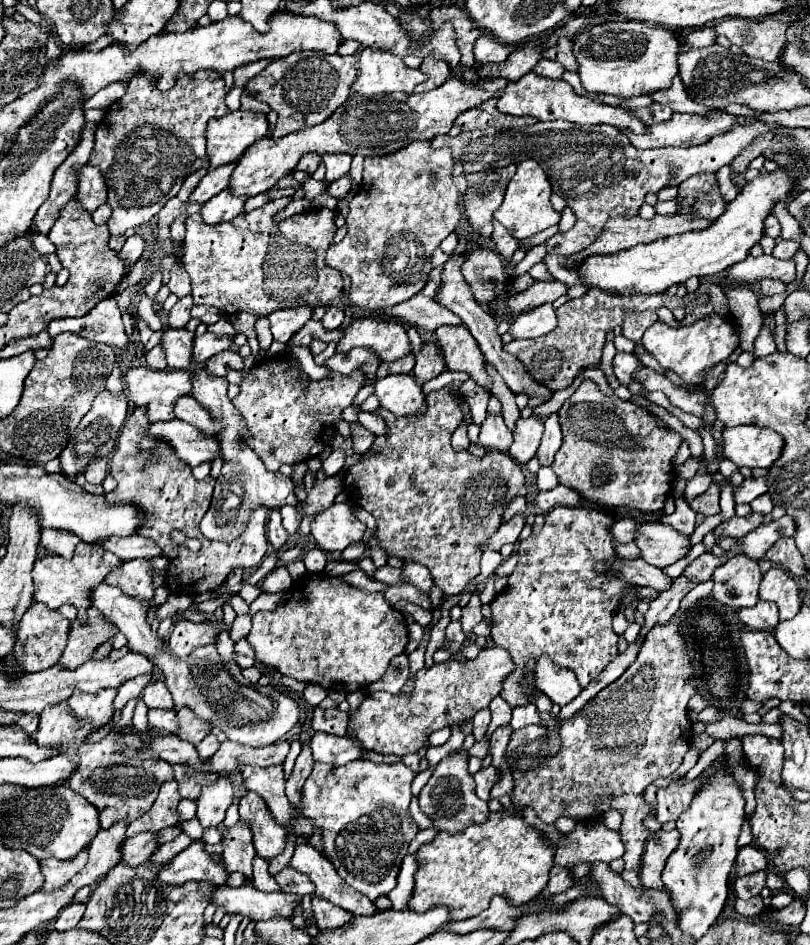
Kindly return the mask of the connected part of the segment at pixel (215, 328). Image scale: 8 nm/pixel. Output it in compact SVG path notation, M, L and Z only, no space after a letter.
M226 318L218 320L216 324L210 324L210 326L207 327L207 330L214 334L230 334L230 336L234 336L234 334L236 334L234 326L232 326Z

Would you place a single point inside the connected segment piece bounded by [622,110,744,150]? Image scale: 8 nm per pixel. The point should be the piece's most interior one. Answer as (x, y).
(685, 130)

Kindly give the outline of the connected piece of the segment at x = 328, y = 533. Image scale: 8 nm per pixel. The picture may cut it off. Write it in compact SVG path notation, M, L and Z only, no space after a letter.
M348 502L330 506L330 510L320 512L312 522L312 536L318 548L326 552L344 550L348 544L360 542L364 530L366 524L354 516Z

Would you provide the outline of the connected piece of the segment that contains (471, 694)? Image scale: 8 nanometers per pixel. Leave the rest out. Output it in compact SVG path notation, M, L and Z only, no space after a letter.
M498 646L492 650L480 650L476 660L446 660L432 668L420 668L414 676L414 688L410 694L392 696L388 692L374 692L372 696L366 696L358 712L350 716L348 730L358 736L364 748L374 752L398 756L418 752L432 732L470 720L480 708L486 708L500 692L506 674L512 670L510 654Z

